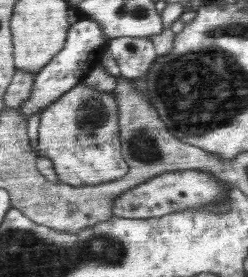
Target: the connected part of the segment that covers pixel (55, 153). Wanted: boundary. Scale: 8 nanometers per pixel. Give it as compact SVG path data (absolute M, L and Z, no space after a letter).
M81 81L63 96L49 103L40 113L37 156L43 156L53 164L59 181L79 188L79 186L97 186L97 184L119 181L127 175L129 166L121 153L119 107L112 94L98 91Z

